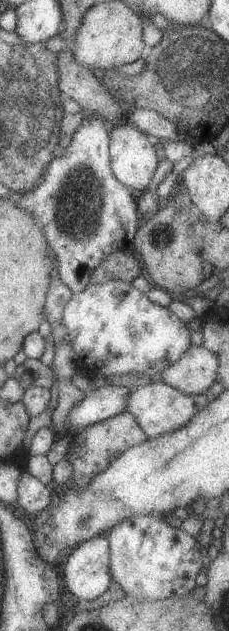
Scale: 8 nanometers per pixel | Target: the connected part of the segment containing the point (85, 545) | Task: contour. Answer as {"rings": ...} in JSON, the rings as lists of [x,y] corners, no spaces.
{"rings":[[[105,535],[84,540],[64,561],[62,578],[75,601],[94,599],[109,587],[109,543]]]}

